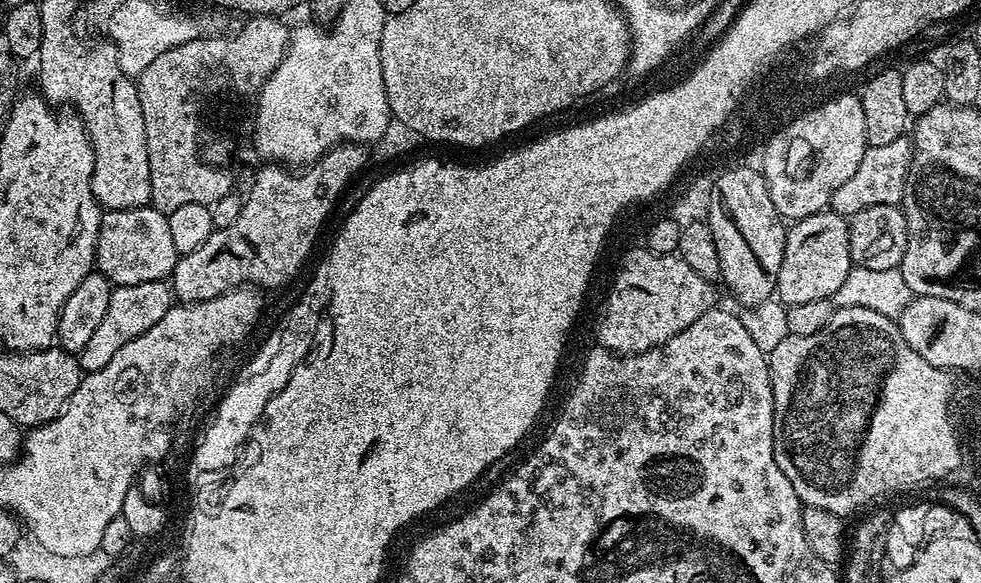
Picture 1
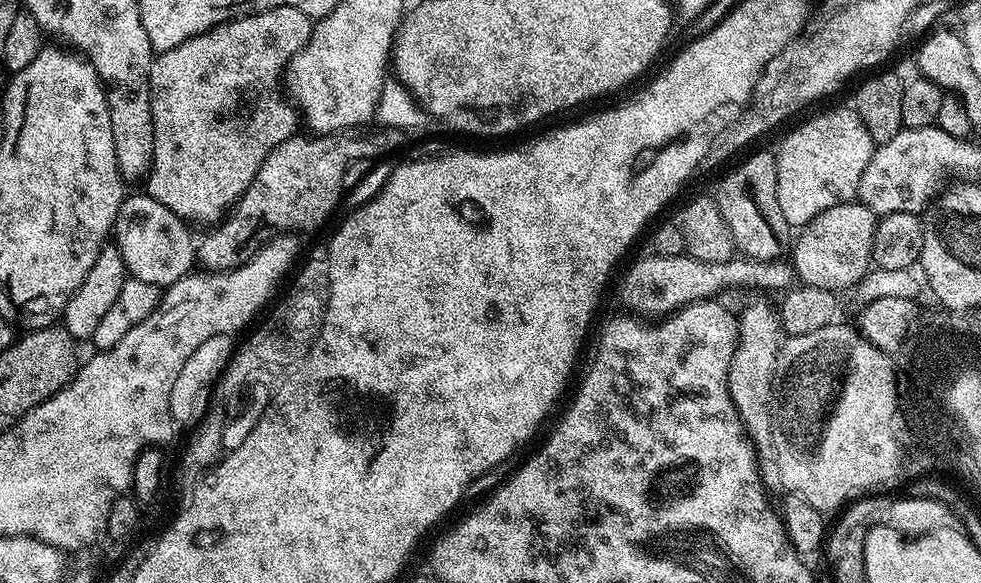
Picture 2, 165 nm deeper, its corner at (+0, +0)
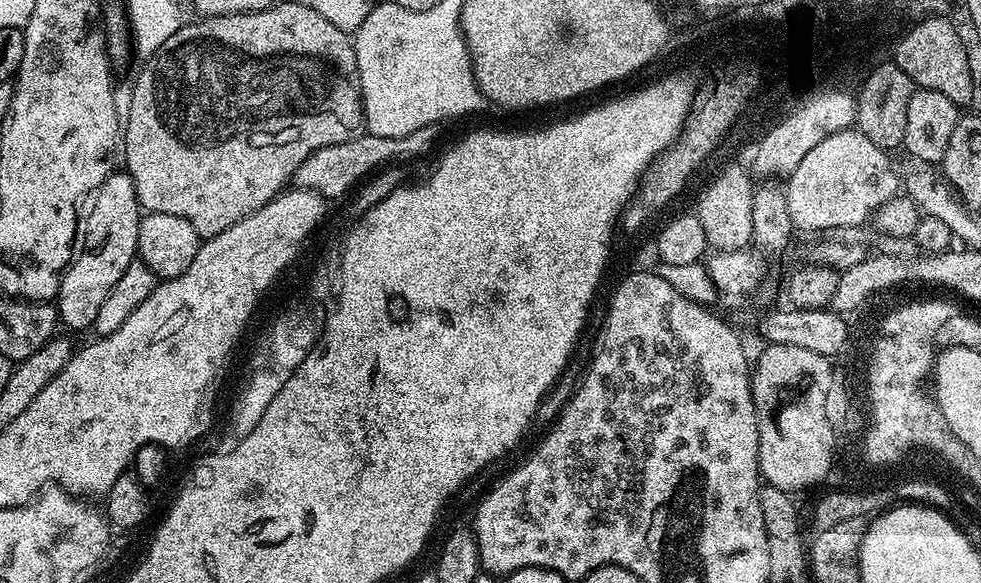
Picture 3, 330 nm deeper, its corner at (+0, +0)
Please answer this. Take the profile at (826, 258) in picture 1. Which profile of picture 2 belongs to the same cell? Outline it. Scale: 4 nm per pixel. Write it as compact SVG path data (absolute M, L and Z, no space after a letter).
M853 202L830 206L818 218L799 229L791 263L803 283L825 288L831 292L859 285L873 267L872 243L875 240L878 217L865 204Z

